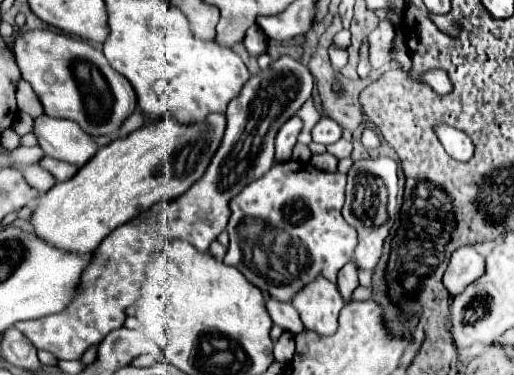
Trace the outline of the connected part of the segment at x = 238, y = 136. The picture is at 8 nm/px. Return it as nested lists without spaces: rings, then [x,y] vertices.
[[[290,57],[276,59],[268,71],[250,77],[246,81],[246,85],[242,87],[240,95],[236,99],[232,99],[228,105],[224,141],[220,143],[220,149],[214,153],[204,177],[200,177],[200,181],[196,181],[180,197],[176,197],[172,201],[160,201],[160,203],[152,205],[148,211],[144,211],[142,215],[128,221],[126,225],[120,225],[116,231],[112,231],[94,251],[90,265],[82,271],[82,277],[80,277],[78,285],[74,287],[72,301],[68,303],[68,307],[62,313],[46,315],[46,317],[32,319],[32,321],[18,321],[16,327],[34,343],[36,349],[50,351],[56,359],[80,359],[90,345],[98,345],[110,331],[120,329],[126,319],[126,313],[124,313],[126,307],[136,301],[142,281],[146,279],[146,269],[152,261],[150,260],[152,251],[160,243],[172,241],[172,239],[186,239],[200,251],[208,249],[208,245],[226,229],[226,223],[230,219],[232,197],[236,197],[236,193],[240,193],[240,189],[244,189],[244,185],[264,177],[264,173],[272,167],[274,137],[276,137],[278,129],[284,125],[284,121],[288,121],[290,117],[294,117],[298,113],[298,109],[302,107],[302,101],[310,99],[312,85],[314,85],[314,79],[312,79],[312,73],[308,71],[308,67],[290,59]]]

